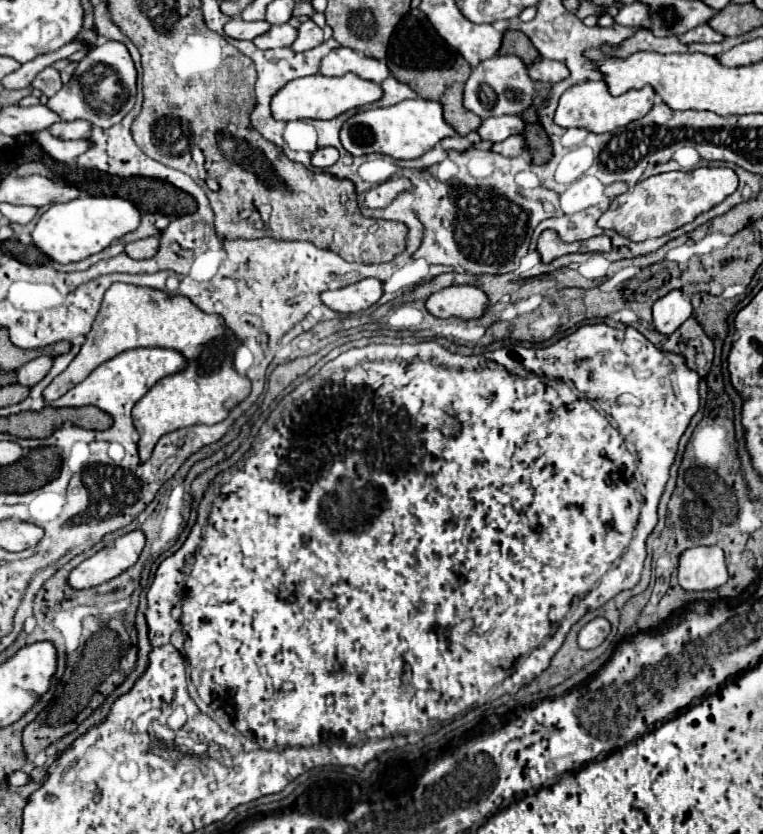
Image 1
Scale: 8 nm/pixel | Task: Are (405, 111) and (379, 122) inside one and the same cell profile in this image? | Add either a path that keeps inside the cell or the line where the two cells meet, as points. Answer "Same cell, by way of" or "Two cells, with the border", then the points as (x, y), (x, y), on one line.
Same cell, by way of (392, 115)

